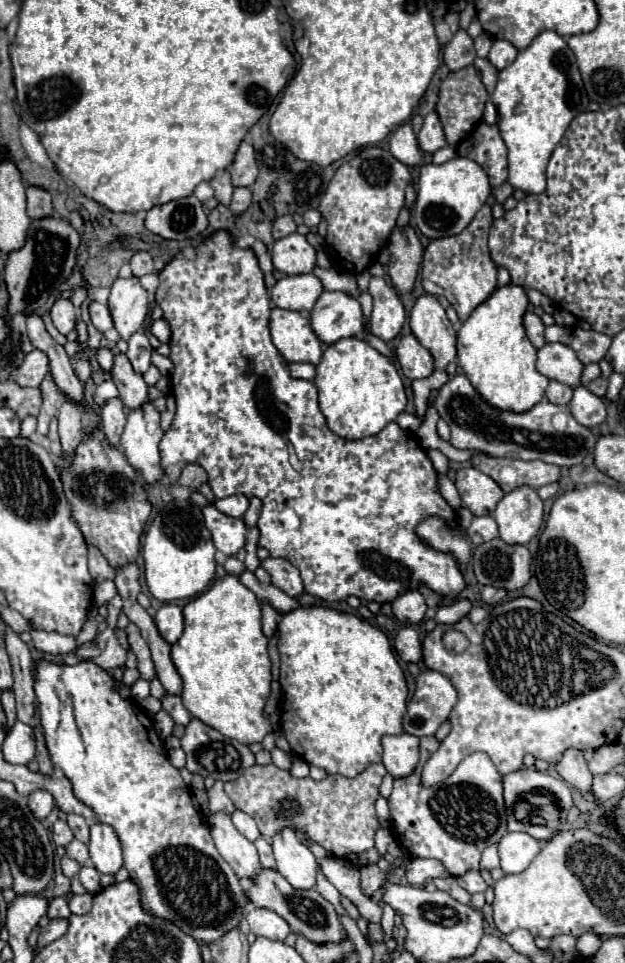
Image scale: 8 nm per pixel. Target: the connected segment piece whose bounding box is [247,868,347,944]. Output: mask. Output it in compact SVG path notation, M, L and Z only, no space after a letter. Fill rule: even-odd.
M263 868L261 874L257 874L251 880L247 894L249 894L249 900L257 908L269 908L269 910L277 912L279 916L283 916L289 922L289 926L295 934L303 934L305 938L309 938L315 944L327 944L327 942L341 944L347 938L347 932L341 926L341 920L331 902L327 902L317 890L293 890L293 886L289 886L289 882L285 882L285 878L281 878L281 874L275 870Z

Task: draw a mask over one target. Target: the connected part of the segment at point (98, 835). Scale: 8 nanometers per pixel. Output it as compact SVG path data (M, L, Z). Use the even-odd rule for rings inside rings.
M101 822L91 826L91 842L89 842L89 856L93 866L101 874L117 874L123 866L121 858L121 842L111 826Z

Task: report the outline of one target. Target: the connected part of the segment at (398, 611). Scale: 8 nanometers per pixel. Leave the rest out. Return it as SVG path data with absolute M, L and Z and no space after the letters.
M407 590L393 602L393 614L403 624L419 624L425 618L427 604L417 590Z

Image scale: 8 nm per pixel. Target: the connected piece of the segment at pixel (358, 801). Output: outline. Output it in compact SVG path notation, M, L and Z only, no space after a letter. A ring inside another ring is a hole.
M255 764L245 770L237 782L227 782L225 794L233 800L237 810L255 818L263 836L269 838L283 828L293 828L305 832L309 840L323 846L331 856L345 858L347 854L367 852L375 846L373 836L379 828L375 800L379 798L379 786L385 774L387 770L383 764L373 764L357 778L335 774L317 782L313 778L293 778L275 764Z

